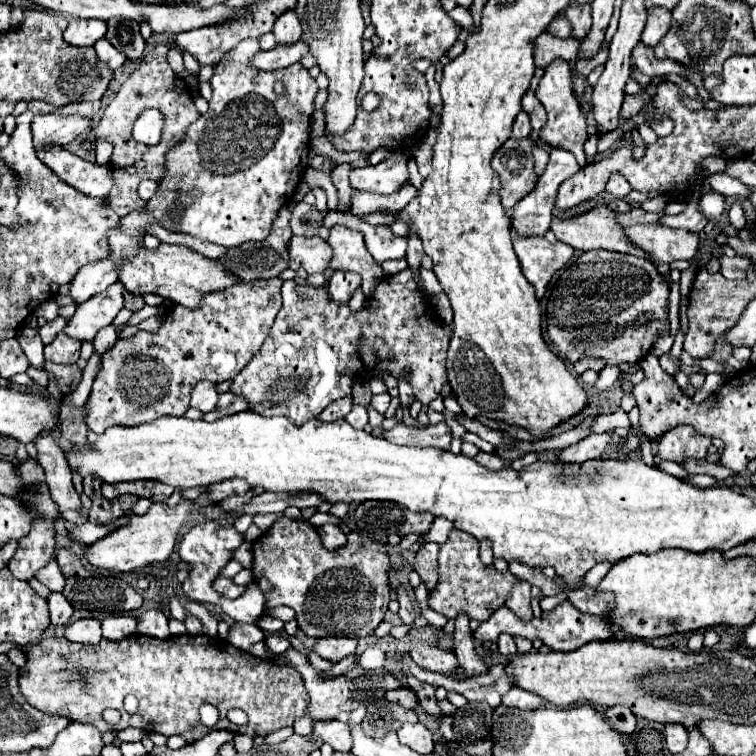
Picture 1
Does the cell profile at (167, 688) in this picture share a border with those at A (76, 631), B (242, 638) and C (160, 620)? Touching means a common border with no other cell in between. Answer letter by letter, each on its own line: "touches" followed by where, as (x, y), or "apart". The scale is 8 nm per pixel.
A: touches (82, 643)
B: touches (234, 646)
C: touches (153, 637)

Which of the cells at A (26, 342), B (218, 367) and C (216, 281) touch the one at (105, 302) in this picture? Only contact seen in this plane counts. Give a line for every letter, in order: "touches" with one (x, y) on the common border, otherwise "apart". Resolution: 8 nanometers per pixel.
A: apart
B: apart
C: touches (122, 283)

